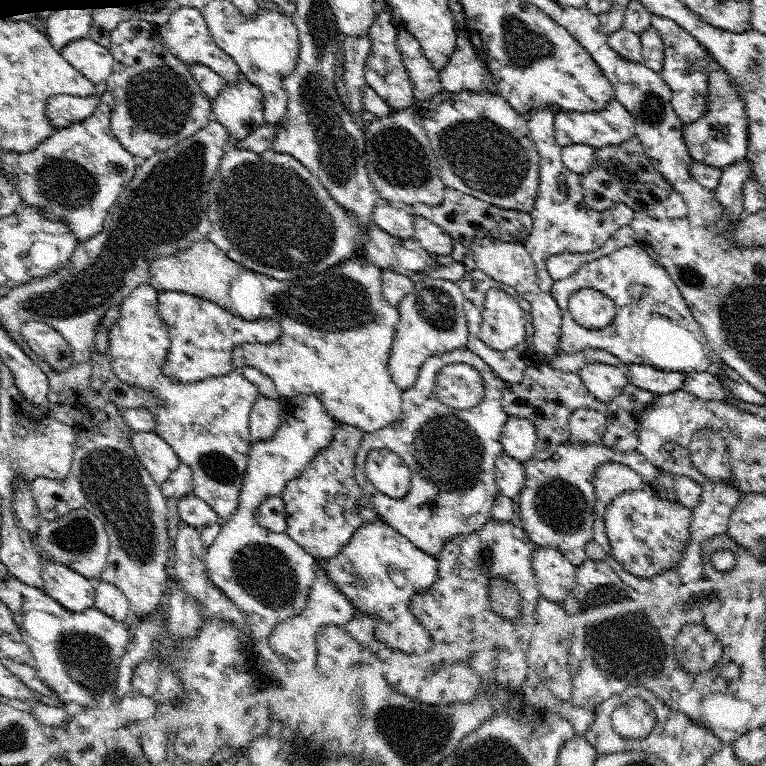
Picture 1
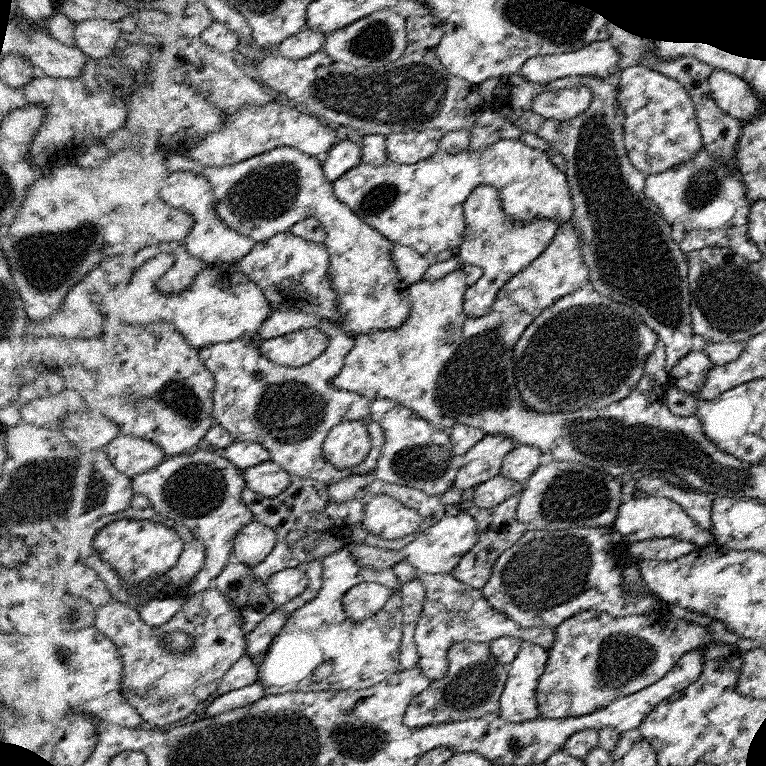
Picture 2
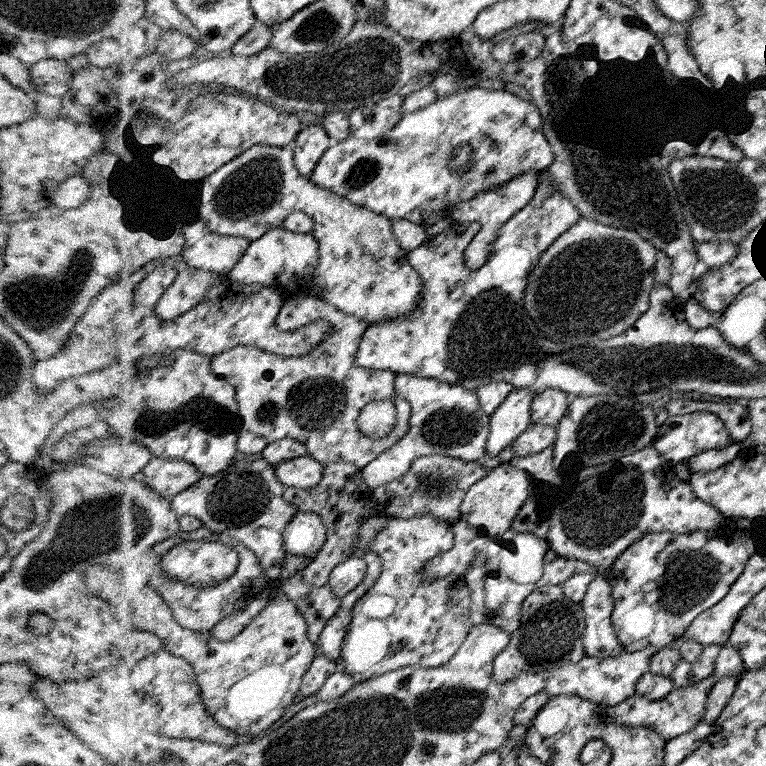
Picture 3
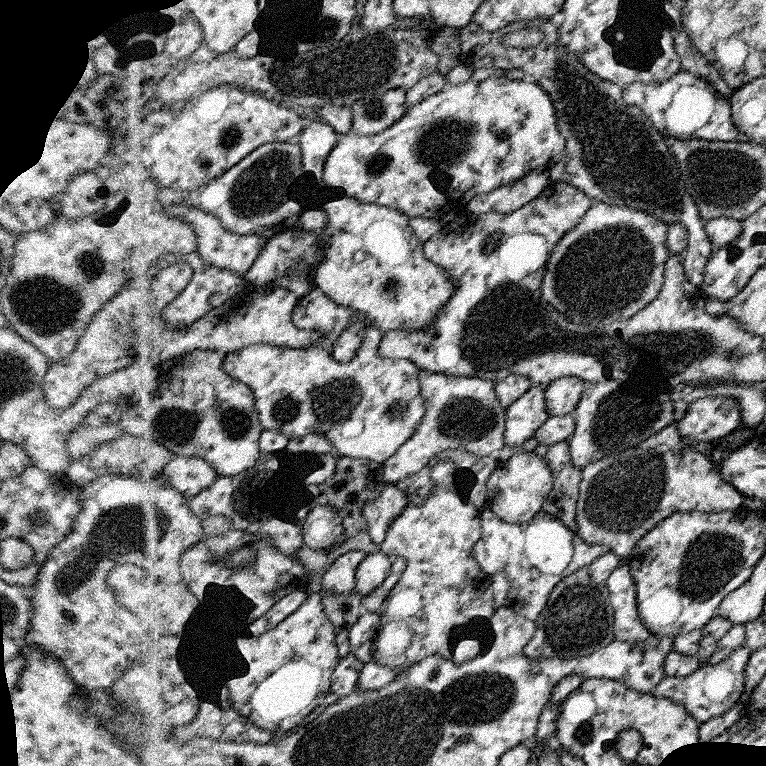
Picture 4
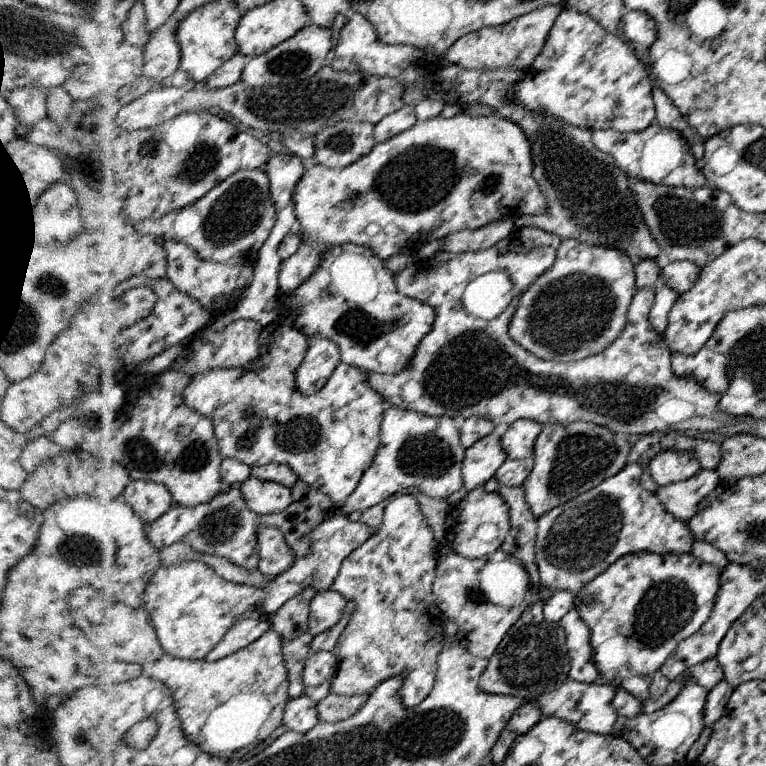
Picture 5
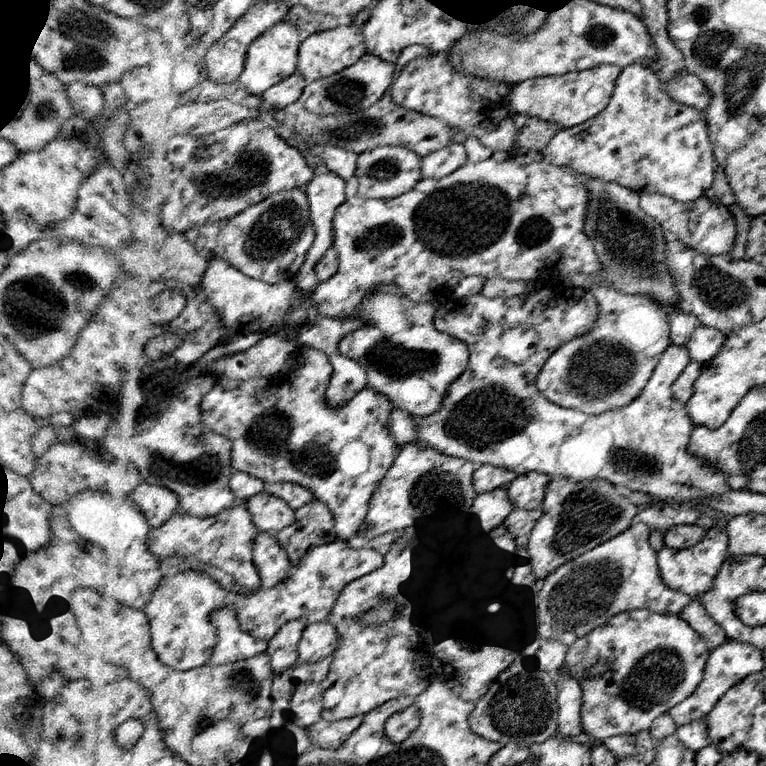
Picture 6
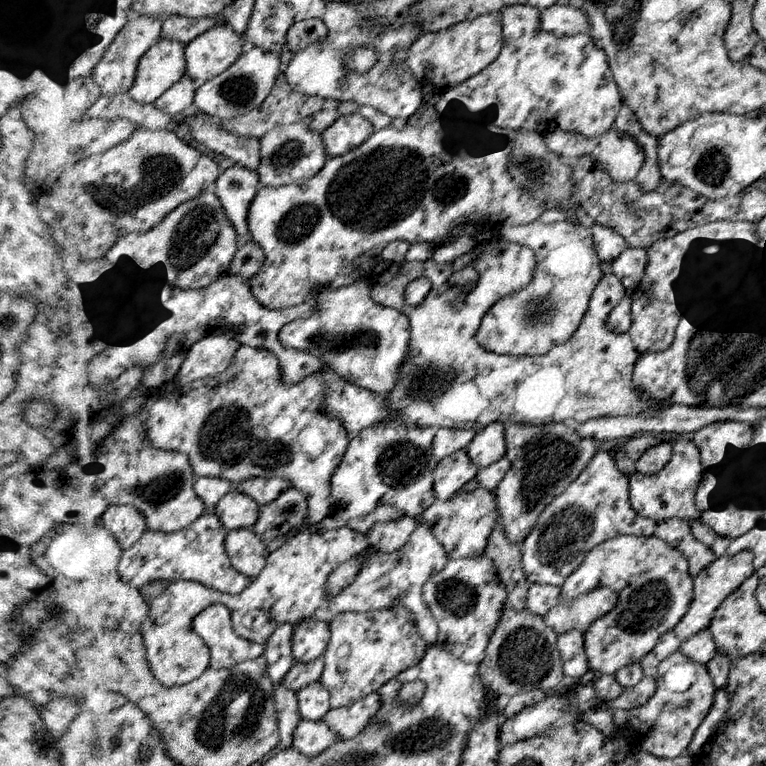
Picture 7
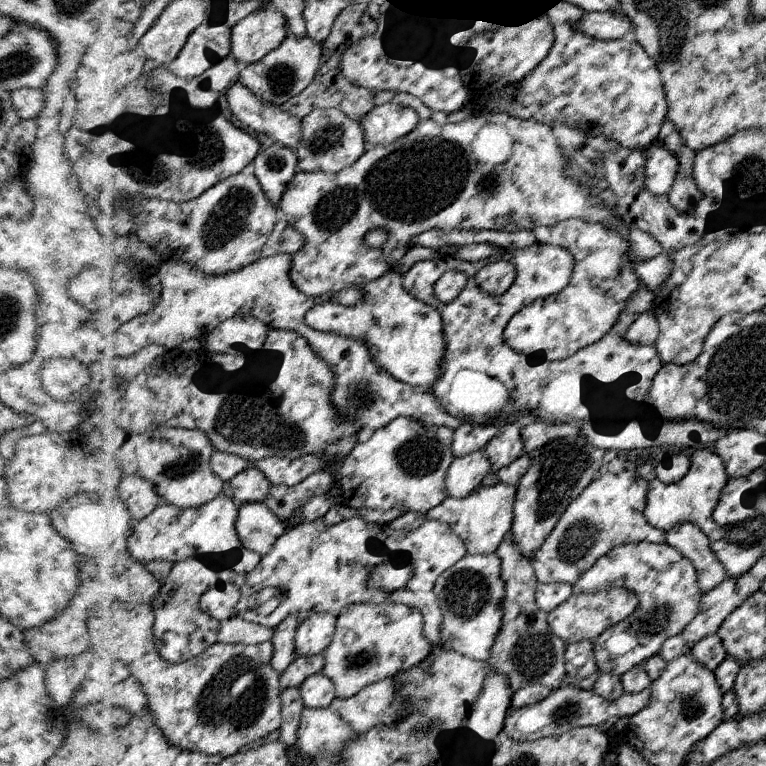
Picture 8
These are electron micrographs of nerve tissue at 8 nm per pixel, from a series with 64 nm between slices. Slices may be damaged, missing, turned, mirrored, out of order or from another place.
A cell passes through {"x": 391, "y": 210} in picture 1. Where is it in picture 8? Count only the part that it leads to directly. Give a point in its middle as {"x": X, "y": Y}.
{"x": 508, "y": 445}

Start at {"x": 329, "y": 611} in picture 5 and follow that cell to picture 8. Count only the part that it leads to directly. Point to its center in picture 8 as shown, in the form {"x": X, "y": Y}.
{"x": 318, "y": 633}

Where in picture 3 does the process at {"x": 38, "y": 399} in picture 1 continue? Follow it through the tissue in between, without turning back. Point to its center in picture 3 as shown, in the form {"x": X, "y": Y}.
{"x": 548, "y": 3}

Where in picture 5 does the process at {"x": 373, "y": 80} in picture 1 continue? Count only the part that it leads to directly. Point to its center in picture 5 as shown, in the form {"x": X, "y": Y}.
{"x": 666, "y": 468}

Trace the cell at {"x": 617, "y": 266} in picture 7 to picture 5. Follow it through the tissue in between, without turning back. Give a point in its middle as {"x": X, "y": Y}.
{"x": 682, "y": 276}

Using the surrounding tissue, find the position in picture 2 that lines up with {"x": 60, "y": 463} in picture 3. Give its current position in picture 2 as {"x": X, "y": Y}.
{"x": 26, "y": 419}

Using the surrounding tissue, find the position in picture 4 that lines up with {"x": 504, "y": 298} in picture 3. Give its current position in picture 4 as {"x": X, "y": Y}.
{"x": 519, "y": 287}

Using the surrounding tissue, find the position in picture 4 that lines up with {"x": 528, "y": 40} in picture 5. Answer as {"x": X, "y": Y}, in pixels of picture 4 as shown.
{"x": 550, "y": 0}

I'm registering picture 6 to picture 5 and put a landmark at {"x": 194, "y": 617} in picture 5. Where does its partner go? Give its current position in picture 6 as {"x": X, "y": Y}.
{"x": 190, "y": 627}

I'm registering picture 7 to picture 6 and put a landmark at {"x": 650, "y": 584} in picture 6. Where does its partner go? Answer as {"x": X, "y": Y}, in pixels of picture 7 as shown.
{"x": 628, "y": 513}

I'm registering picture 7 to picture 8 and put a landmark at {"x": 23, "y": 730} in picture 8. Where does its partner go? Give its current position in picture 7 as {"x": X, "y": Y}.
{"x": 22, "y": 765}

